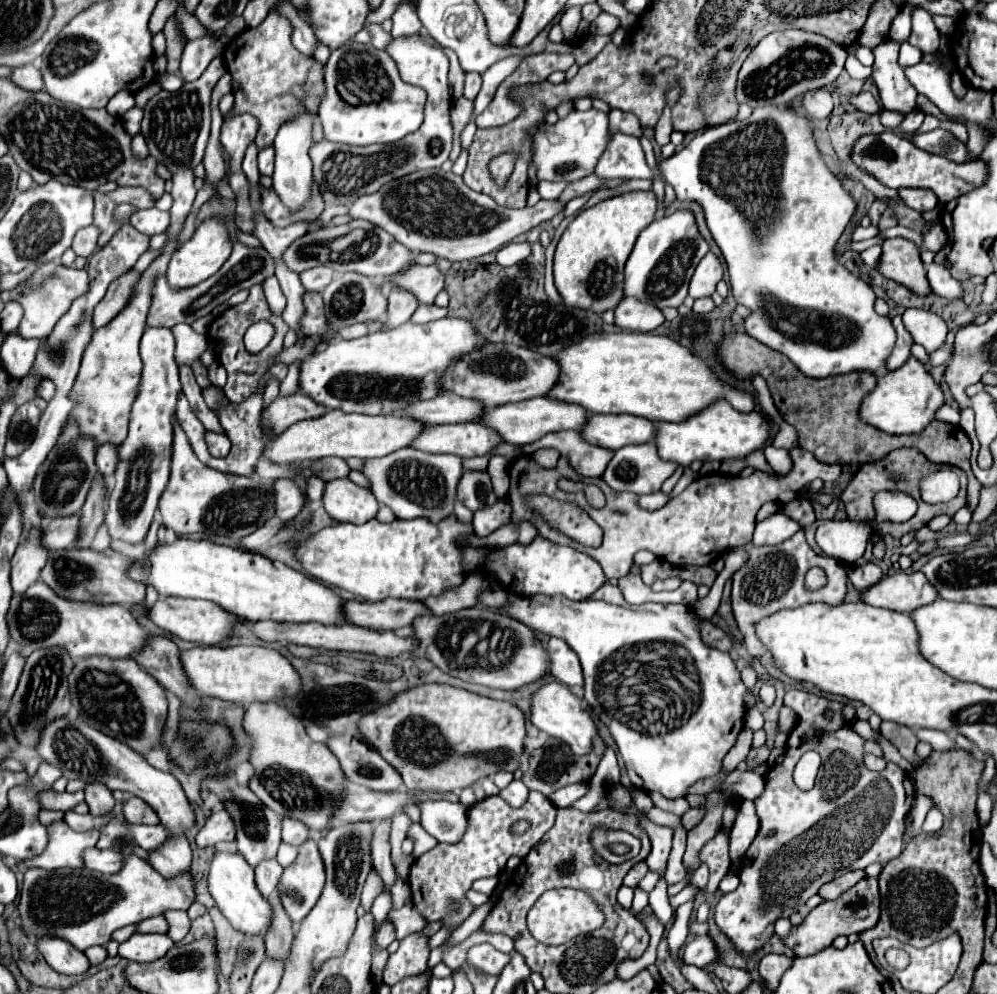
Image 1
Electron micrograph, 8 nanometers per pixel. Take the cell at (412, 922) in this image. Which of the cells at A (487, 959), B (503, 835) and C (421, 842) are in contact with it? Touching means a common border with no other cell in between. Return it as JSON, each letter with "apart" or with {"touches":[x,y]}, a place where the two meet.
{"A":"apart","B":{"touches":[417,911]},"C":"apart"}

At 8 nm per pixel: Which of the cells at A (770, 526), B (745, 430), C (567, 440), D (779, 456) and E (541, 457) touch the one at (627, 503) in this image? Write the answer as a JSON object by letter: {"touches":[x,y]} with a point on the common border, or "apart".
{"A":{"touches":[754,530]},"B":{"touches":[685,488]},"C":{"touches":[577,470]},"D":{"touches":[790,463]},"E":{"touches":[542,465]}}

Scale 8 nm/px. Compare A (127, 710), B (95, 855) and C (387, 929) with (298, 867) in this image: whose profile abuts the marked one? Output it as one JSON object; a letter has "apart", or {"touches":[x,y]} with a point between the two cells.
{"A":"apart","B":"apart","C":"apart"}

